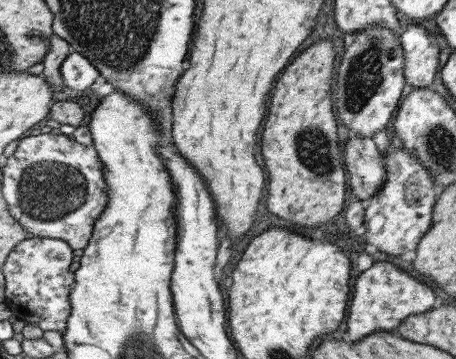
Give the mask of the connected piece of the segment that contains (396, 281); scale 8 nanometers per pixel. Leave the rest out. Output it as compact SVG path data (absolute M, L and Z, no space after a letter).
M374 262L370 268L358 273L352 285L352 299L346 311L348 339L358 341L376 329L392 331L409 315L431 309L434 301L434 292L426 284L421 284L389 262Z

